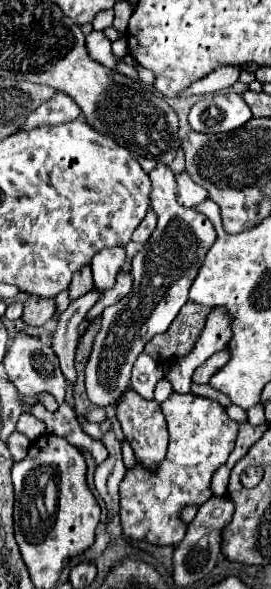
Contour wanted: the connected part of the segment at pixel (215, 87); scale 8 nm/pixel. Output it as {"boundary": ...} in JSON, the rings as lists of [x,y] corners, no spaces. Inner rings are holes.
{"boundary":[[[219,66],[217,70],[209,72],[207,76],[203,76],[201,80],[197,80],[195,84],[191,84],[191,90],[183,92],[181,96],[191,96],[191,94],[203,96],[203,94],[221,92],[221,90],[233,86],[239,80],[241,70],[243,70],[241,66]]]}

